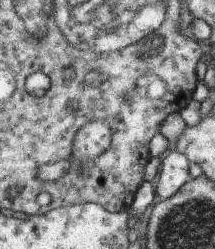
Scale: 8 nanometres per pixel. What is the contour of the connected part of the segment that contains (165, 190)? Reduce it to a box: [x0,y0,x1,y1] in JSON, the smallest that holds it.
[155,148,190,200]

